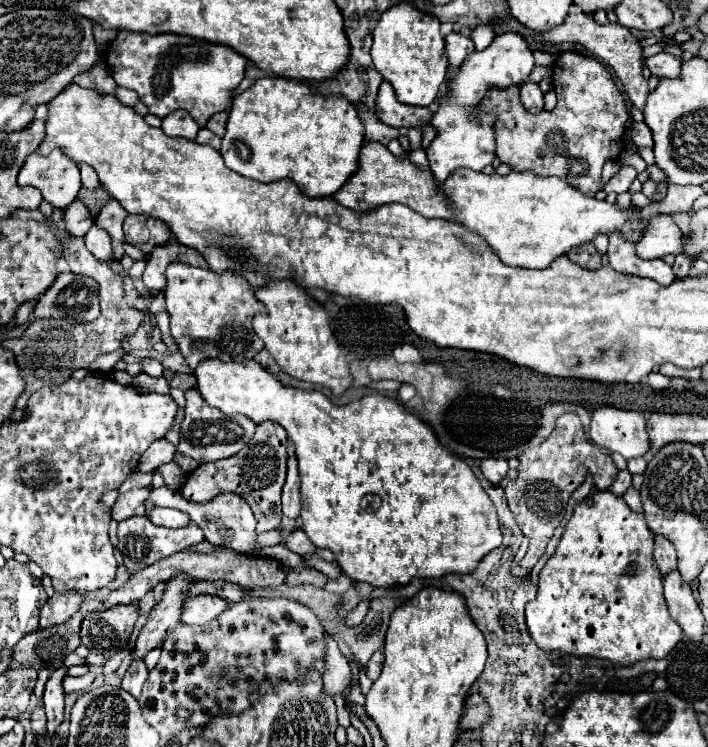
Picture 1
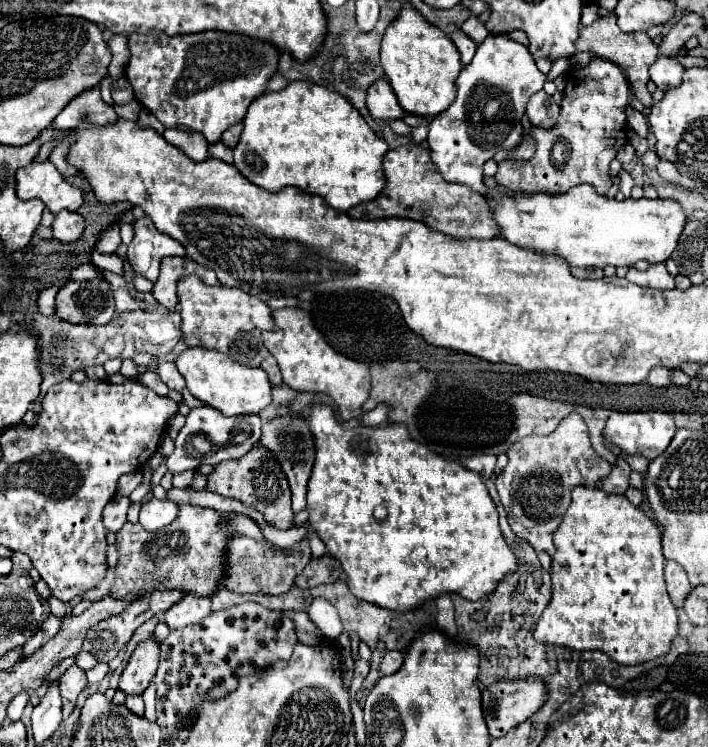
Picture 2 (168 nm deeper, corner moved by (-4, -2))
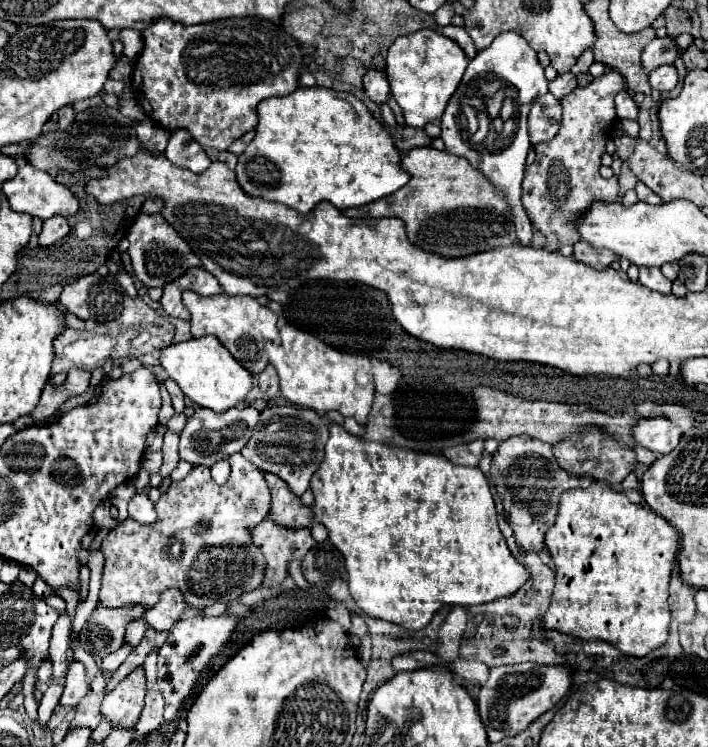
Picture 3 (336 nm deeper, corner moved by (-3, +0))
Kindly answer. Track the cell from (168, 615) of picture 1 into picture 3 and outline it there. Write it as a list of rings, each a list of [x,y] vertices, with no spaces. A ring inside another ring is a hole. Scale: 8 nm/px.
[[[137,668],[113,692],[105,696],[101,704],[101,716],[107,718],[113,728],[133,728],[139,722],[143,710],[143,698],[145,698],[145,670]]]

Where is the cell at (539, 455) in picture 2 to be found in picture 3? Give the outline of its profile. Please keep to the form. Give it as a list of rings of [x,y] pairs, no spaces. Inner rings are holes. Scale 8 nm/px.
[[[513,436],[499,444],[499,448],[493,452],[493,462],[489,470],[489,480],[495,486],[499,494],[503,494],[505,502],[515,496],[517,504],[503,504],[505,506],[505,518],[511,524],[517,544],[525,550],[541,552],[545,548],[545,532],[547,526],[553,524],[557,514],[557,502],[561,492],[579,488],[583,480],[579,476],[571,476],[565,470],[559,468],[551,444],[543,444],[529,436]]]

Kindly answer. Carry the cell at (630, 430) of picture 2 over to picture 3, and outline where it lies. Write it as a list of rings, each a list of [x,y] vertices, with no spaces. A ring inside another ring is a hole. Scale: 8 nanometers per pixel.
[[[667,418],[639,420],[633,428],[633,438],[639,446],[645,446],[657,454],[667,454],[677,448],[681,440],[681,428]]]

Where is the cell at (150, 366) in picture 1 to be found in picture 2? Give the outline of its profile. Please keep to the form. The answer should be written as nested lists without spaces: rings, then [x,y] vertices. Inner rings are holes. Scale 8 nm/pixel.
[[[162,362],[162,364],[158,364],[156,372],[158,372],[158,376],[162,378],[162,382],[164,382],[170,390],[182,392],[182,390],[186,388],[186,386],[184,386],[184,378],[180,378],[180,372],[176,370],[176,366],[174,366],[172,362]]]

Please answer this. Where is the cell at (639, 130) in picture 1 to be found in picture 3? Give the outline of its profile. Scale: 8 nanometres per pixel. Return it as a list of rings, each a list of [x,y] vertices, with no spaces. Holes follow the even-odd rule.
[[[621,90],[617,96],[615,96],[615,112],[617,112],[617,118],[631,118],[631,120],[637,120],[637,104],[633,102],[633,98],[627,94],[627,90]]]

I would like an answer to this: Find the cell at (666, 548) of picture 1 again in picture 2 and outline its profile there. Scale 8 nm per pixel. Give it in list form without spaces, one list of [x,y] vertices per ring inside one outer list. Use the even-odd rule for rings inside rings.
[[[666,562],[664,568],[664,578],[666,578],[666,586],[668,586],[668,594],[674,602],[676,608],[682,608],[682,602],[686,598],[686,594],[690,592],[690,582],[684,574],[684,568],[678,562]]]

